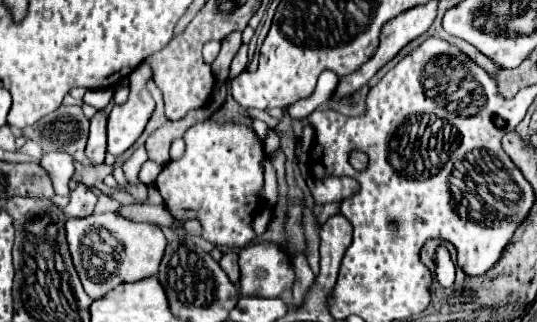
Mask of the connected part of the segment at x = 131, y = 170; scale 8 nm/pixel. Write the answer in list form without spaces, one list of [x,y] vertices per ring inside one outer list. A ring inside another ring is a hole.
[[[140,146],[140,148],[122,164],[122,170],[124,170],[124,176],[126,176],[128,184],[140,184],[138,172],[140,172],[140,166],[142,166],[146,160],[148,160],[146,150],[144,150],[144,146]]]

